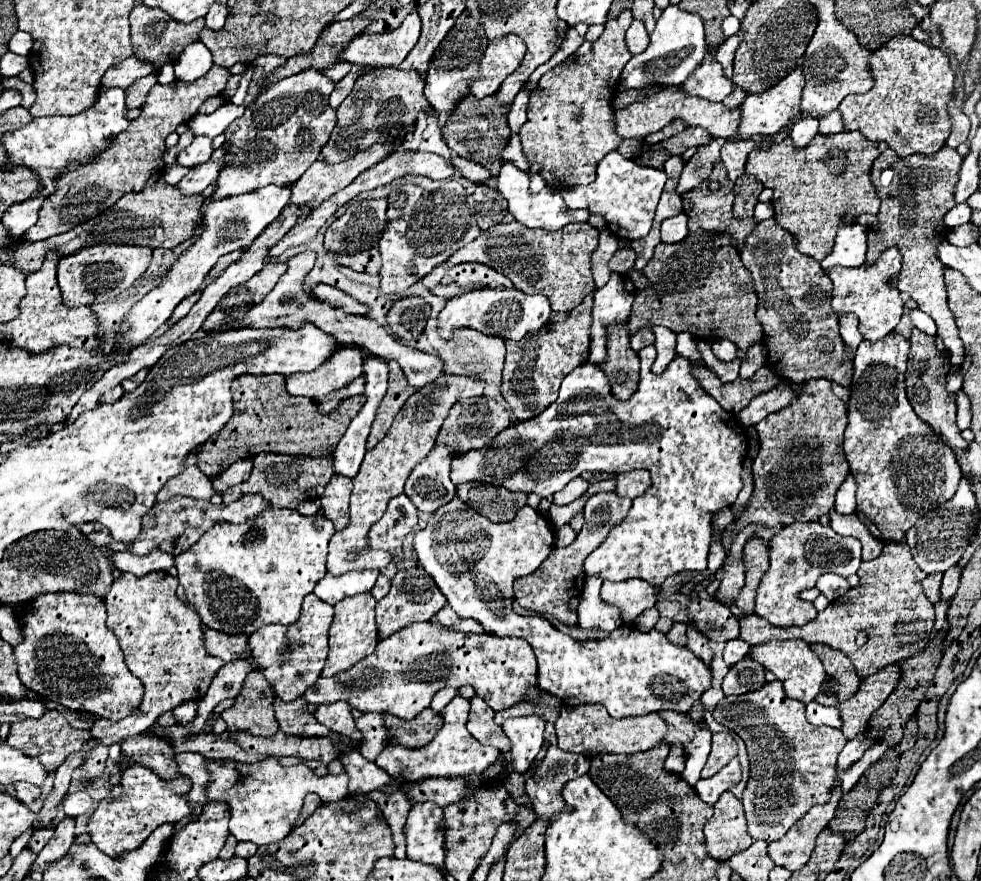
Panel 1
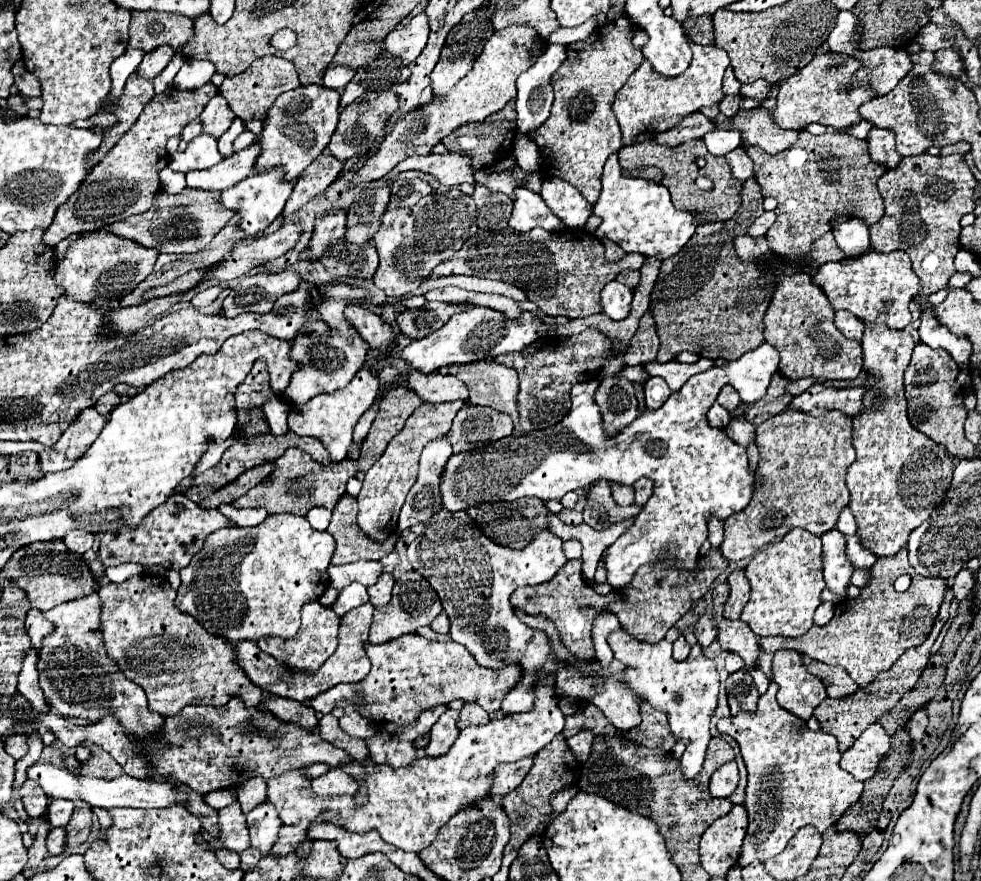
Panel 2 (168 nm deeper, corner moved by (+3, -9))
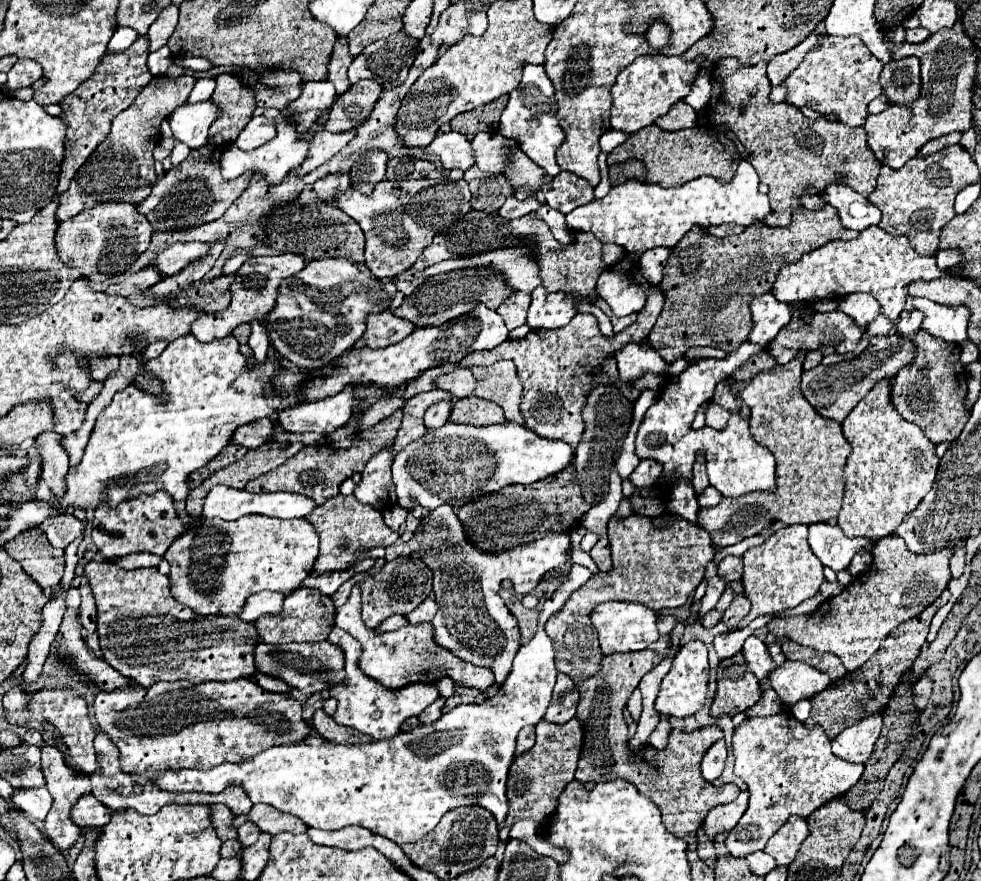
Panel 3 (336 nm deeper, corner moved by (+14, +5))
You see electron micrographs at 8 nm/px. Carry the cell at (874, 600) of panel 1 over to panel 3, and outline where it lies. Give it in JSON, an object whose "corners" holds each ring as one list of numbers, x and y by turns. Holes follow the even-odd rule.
{"corners":[[889,535,873,545,871,569,857,577,837,597,827,599,821,609,811,615,777,617,767,623,767,631,777,639,789,639,799,645,813,647,815,651,835,653,847,671,861,667,881,647,883,639,903,621,917,617,929,607,951,579,949,559,953,551,943,549,929,555,909,553,901,537]]}

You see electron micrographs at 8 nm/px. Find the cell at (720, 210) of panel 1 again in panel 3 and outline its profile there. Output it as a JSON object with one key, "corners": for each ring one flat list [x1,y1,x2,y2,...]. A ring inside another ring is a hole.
{"corners":[[649,125,641,129,641,133,629,135,625,143,615,147,609,153,607,163,613,165,613,163,623,163,627,159,641,159,647,165,647,181,659,183,661,187,679,187,701,175,713,175,717,181,729,183,735,175,741,155,737,153,733,141,729,141,723,133,717,133,717,129,713,127,697,129,697,127,699,125,681,131,663,131,657,125],[689,141,691,145,685,145]]}

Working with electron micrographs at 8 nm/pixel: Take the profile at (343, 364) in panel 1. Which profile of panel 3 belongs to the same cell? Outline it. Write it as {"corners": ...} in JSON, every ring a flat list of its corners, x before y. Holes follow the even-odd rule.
{"corners":[[319,259,315,263,311,261,303,271,299,271,293,277,287,277,281,283,277,305,269,313,269,317,263,319,263,325,267,327,267,333,271,343,275,345,275,351,283,359,289,359,291,365,299,369,315,371,315,369,327,367,345,351,349,351,365,331,365,315,371,311,375,313,385,311,395,293,397,293,395,283,379,281,373,275,363,275,357,269,357,265,351,263,349,259]]}

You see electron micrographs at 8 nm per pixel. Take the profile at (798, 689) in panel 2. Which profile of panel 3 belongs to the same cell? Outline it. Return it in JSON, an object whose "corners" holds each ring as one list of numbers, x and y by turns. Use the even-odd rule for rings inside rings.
{"corners":[[785,661,775,667,769,675,769,685,781,697,785,705,795,705,801,699,809,699,815,693,823,691,829,685,829,677,825,673,801,663,801,661]]}

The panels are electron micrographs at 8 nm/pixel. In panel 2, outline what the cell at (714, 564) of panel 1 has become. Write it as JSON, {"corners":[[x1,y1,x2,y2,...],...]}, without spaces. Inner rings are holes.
{"corners":[[710,517,708,519,708,541,714,547,720,547,722,539,724,539,724,521,716,519,716,517]]}

